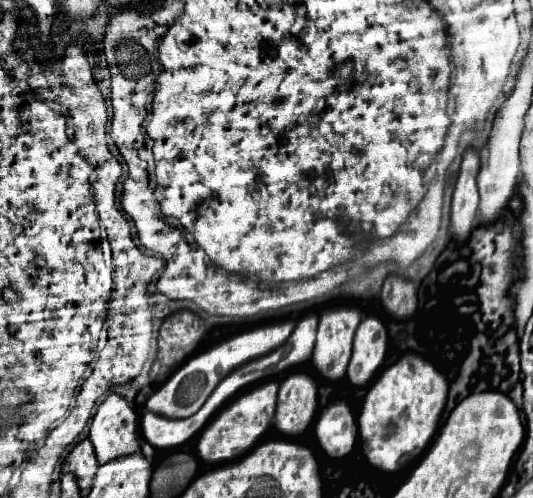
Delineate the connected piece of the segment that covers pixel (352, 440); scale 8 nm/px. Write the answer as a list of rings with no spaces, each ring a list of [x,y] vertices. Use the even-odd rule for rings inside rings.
[[[336,402],[328,406],[316,420],[316,438],[328,458],[340,460],[348,456],[356,444],[358,428],[348,404]]]

